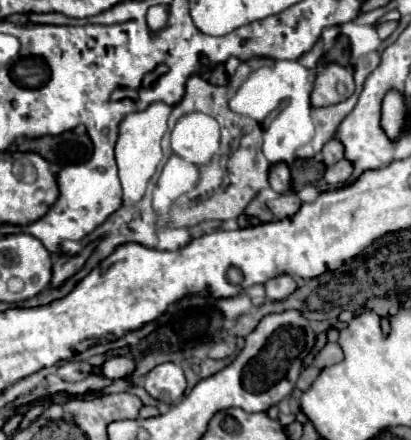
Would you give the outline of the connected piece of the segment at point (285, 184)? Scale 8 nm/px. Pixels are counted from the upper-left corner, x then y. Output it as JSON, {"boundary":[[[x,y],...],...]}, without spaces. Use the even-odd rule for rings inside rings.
{"boundary":[[[274,164],[270,168],[270,186],[274,192],[278,194],[284,194],[290,190],[290,184],[292,184],[292,176],[290,176],[290,170],[286,164]]]}

